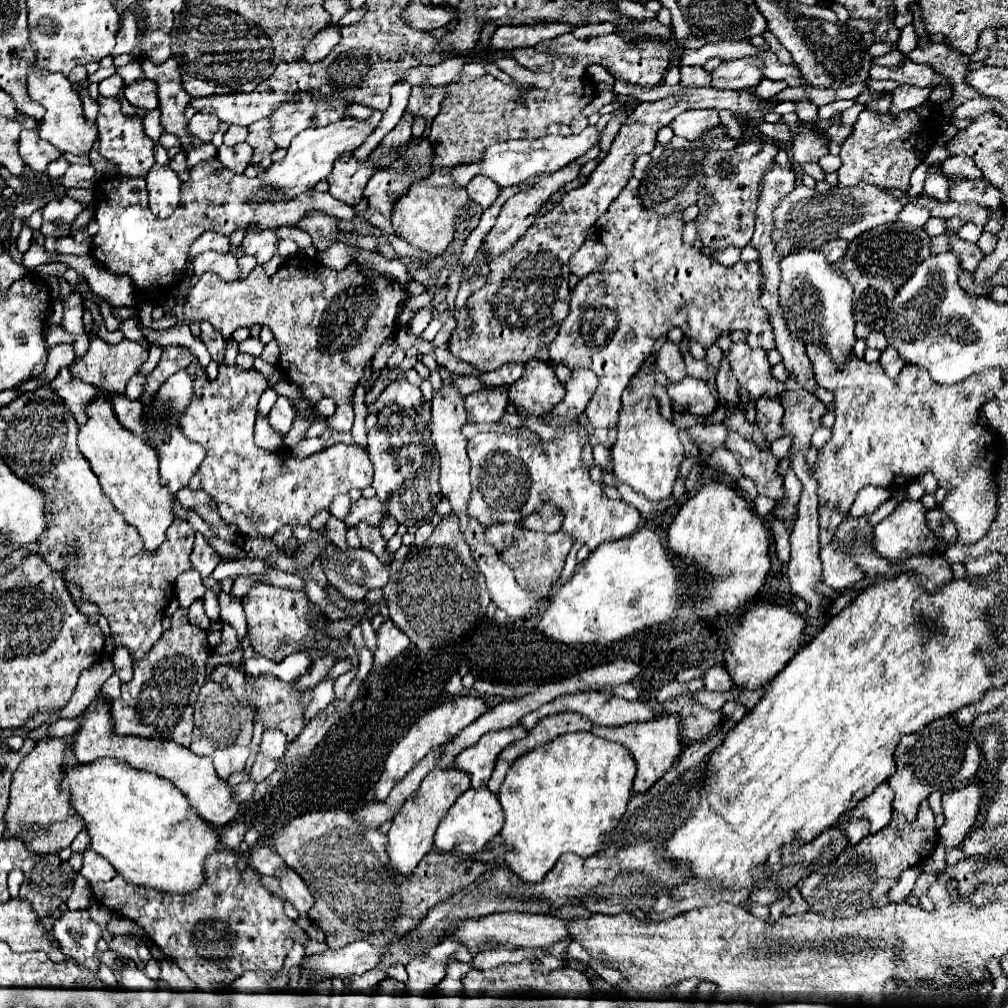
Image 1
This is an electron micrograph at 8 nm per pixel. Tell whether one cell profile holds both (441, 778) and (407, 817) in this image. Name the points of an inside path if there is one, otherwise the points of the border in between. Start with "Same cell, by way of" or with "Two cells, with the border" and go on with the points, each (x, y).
Same cell, by way of (429, 803)

